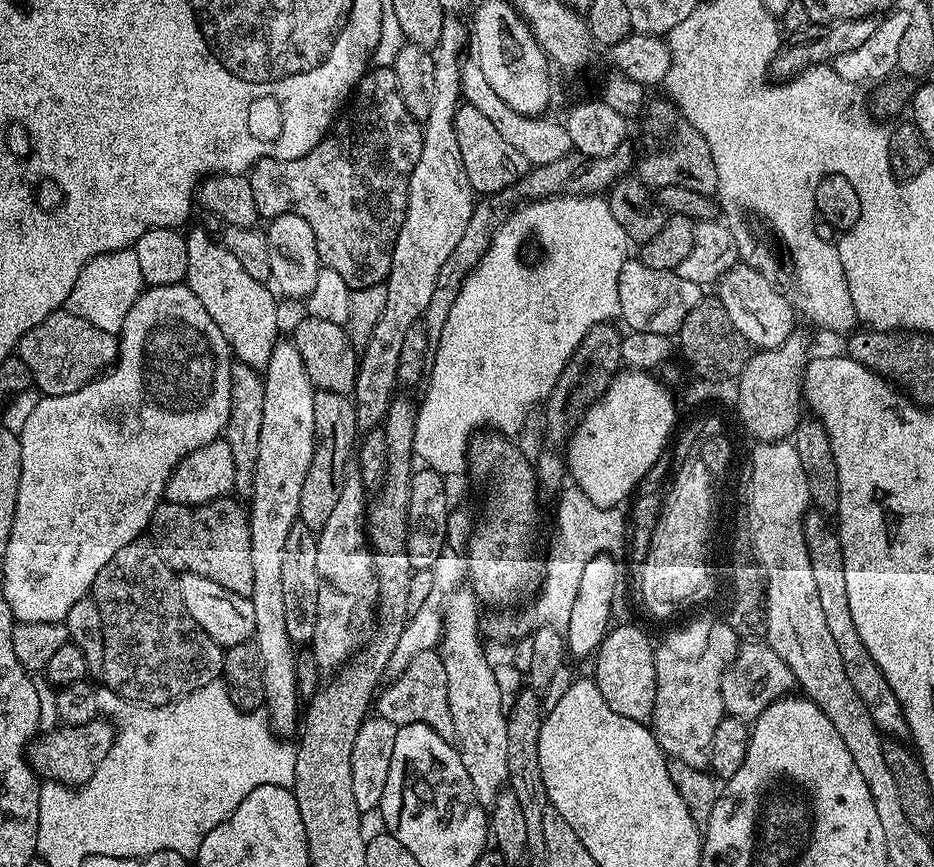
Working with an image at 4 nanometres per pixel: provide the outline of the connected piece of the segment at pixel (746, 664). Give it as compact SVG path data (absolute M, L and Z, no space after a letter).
M767 642L741 643L735 660L725 670L722 678L720 689L722 690L724 711L729 716L737 716L738 719L747 722L755 721L756 717L761 716L775 700L783 700L785 696L789 695L795 684L796 679L790 666L786 666L786 662L782 662L782 658L778 658L778 654L774 654L774 650Z

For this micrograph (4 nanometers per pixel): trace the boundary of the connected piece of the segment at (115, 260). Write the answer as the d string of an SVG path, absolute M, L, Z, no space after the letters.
M135 247L107 252L95 256L82 270L82 274L78 274L78 282L74 282L74 290L70 290L66 308L76 316L84 316L86 321L99 329L116 334L123 329L124 319L145 287Z

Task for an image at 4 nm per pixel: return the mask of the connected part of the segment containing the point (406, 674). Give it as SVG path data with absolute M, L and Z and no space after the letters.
M439 651L420 652L392 681L394 682L388 689L385 687L379 693L379 716L394 722L397 726L402 724L425 724L433 728L444 740L455 741L454 722L450 718L450 710L448 709L446 666L442 662Z

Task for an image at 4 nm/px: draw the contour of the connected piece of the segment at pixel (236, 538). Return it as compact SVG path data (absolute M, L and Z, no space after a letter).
M233 498L212 500L209 504L170 504L161 502L154 510L150 536L173 572L202 574L234 594L251 597L254 565L250 562L250 526L245 505Z

